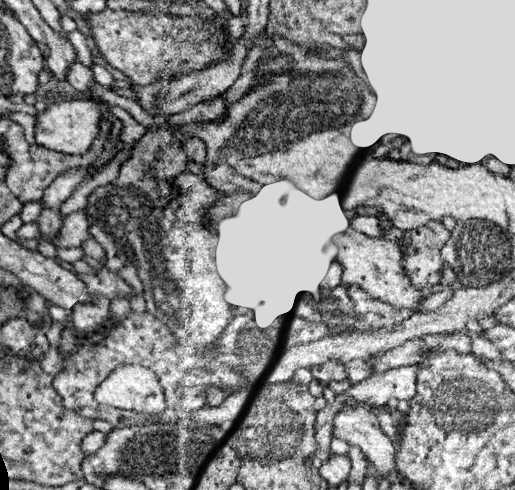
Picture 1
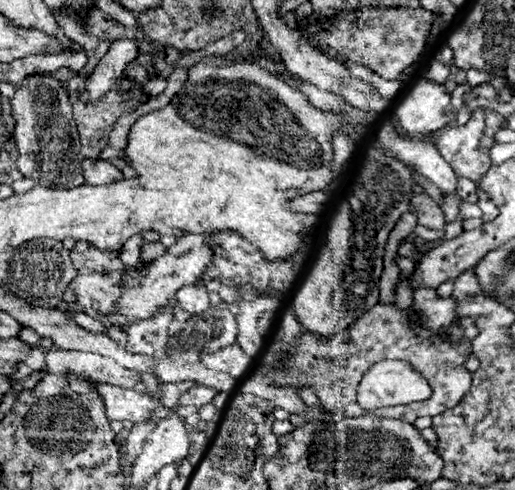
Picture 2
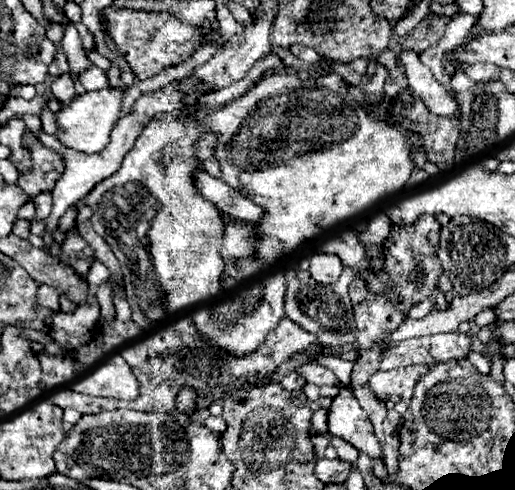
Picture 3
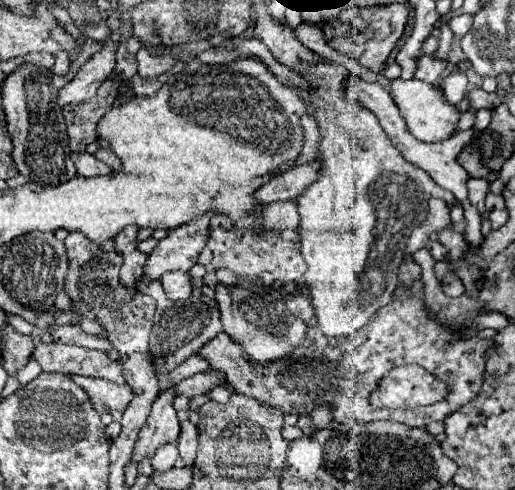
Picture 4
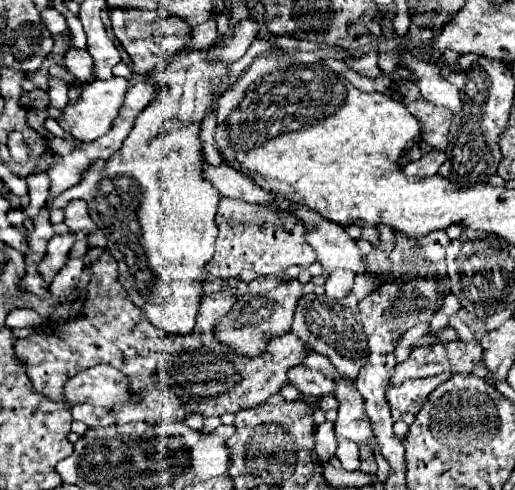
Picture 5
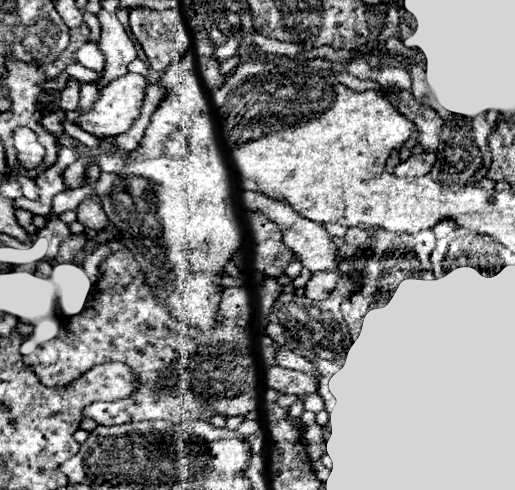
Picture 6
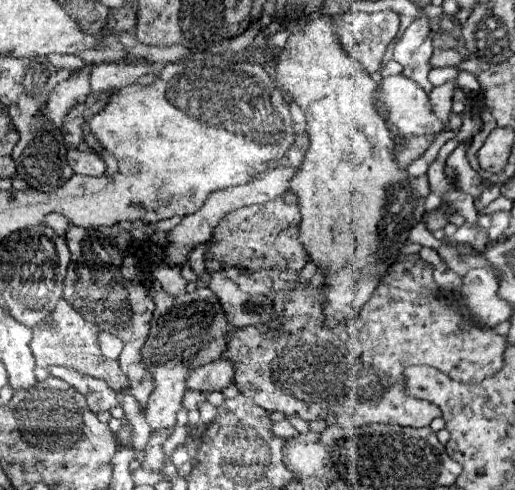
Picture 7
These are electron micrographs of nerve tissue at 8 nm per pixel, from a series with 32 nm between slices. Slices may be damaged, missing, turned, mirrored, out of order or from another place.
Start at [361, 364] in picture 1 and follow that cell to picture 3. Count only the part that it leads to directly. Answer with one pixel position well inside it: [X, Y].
[341, 369]

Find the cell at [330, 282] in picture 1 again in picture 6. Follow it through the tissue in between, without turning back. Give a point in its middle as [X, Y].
[319, 288]

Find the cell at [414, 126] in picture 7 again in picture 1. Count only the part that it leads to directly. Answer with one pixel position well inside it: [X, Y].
[67, 126]

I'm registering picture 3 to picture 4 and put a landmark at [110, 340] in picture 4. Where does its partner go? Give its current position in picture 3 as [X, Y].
[396, 327]

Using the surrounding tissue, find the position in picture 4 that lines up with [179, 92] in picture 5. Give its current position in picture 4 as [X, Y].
[335, 92]

